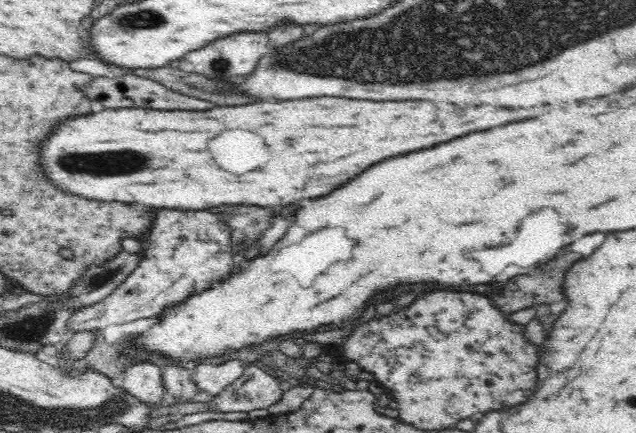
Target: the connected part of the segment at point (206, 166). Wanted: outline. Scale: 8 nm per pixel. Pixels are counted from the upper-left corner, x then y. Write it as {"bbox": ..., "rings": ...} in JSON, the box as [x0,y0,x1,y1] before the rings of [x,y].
{"bbox":[44,99,540,211],"rings":[[[320,99],[320,101],[292,101],[292,103],[262,103],[254,101],[246,107],[228,107],[228,109],[214,109],[208,113],[188,111],[168,111],[158,109],[144,109],[143,107],[129,107],[128,109],[106,109],[100,113],[82,114],[61,121],[52,137],[48,137],[48,145],[44,145],[44,169],[52,173],[52,181],[56,185],[64,185],[64,189],[72,189],[72,193],[80,193],[82,198],[91,201],[120,201],[129,203],[136,201],[136,205],[144,205],[150,209],[166,209],[178,211],[222,211],[224,207],[244,207],[244,205],[268,205],[268,209],[292,207],[300,201],[308,201],[312,197],[320,197],[320,193],[328,193],[328,189],[336,189],[340,181],[348,181],[348,177],[356,177],[360,169],[368,169],[372,161],[384,161],[384,157],[396,157],[396,153],[412,153],[412,149],[424,149],[424,145],[436,145],[436,141],[448,141],[448,137],[460,137],[460,133],[468,133],[468,129],[492,129],[492,125],[502,125],[508,117],[532,117],[540,115],[540,111],[522,111],[520,113],[492,113],[488,107],[480,109],[458,109],[458,107],[436,107],[432,103],[360,103],[360,101],[346,101],[346,99]]]}

